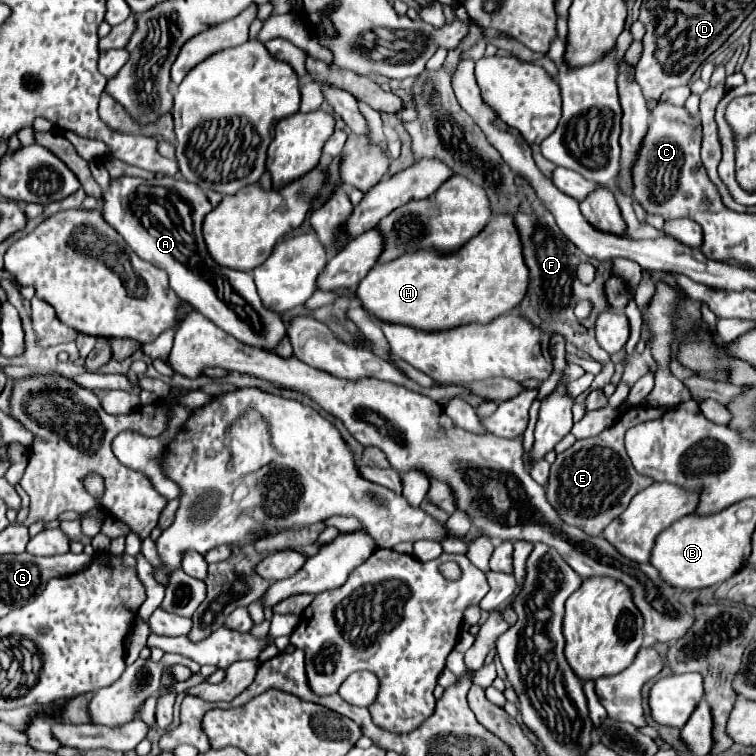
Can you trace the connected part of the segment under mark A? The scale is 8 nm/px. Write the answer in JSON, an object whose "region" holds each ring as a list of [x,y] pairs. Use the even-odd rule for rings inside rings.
{"region":[[[117,177],[111,179],[109,187],[103,189],[103,217],[105,221],[127,241],[127,245],[147,263],[163,269],[169,275],[169,287],[187,303],[191,303],[201,315],[219,325],[225,333],[237,341],[275,351],[285,337],[285,325],[281,313],[267,309],[257,295],[251,273],[235,271],[213,261],[207,251],[201,227],[205,215],[211,211],[203,189],[189,181],[177,181],[171,177],[163,179],[141,179],[141,177]],[[141,193],[149,193],[143,195]],[[155,197],[155,199],[149,199]],[[163,197],[165,219],[151,211],[151,205]]]}

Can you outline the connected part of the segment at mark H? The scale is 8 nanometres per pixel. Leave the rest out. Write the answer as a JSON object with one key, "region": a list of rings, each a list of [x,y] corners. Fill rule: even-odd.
{"region":[[[495,215],[485,229],[457,253],[417,249],[393,261],[377,263],[359,283],[357,297],[365,311],[381,321],[403,323],[423,331],[441,331],[467,323],[487,323],[515,309],[529,285],[529,269],[523,261],[523,245],[515,219]]]}

